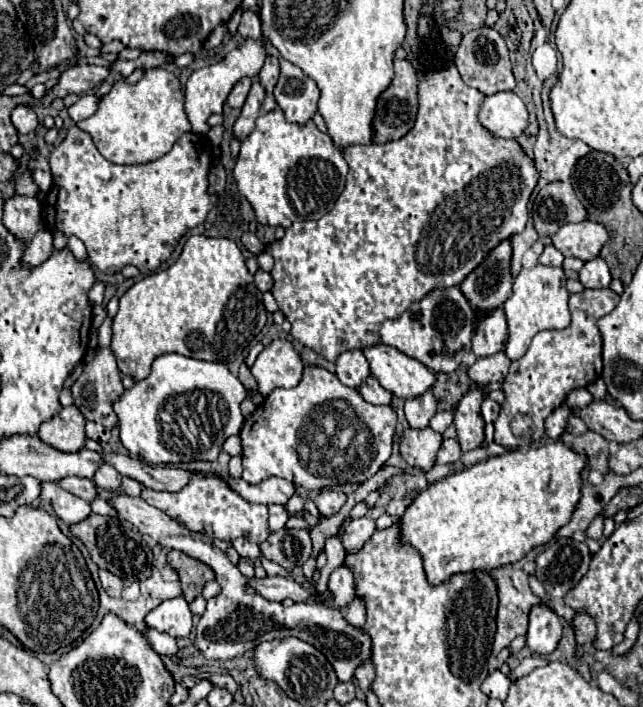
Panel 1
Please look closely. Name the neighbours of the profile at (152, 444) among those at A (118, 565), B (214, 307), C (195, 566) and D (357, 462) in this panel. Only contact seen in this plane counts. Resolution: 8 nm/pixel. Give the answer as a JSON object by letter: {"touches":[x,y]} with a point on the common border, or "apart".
{"A":"apart","B":{"touches":[182,355]},"C":"apart","D":{"touches":[241,427]}}

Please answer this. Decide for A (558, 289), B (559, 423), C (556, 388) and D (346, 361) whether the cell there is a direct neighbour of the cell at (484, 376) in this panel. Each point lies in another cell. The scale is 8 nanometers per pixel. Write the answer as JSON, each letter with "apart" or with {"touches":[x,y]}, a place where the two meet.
{"A":{"touches":[507,355]},"B":"apart","C":{"touches":[507,371]},"D":"apart"}

